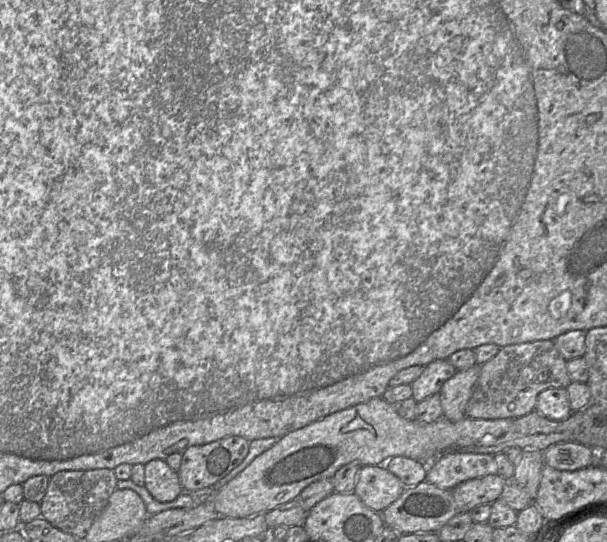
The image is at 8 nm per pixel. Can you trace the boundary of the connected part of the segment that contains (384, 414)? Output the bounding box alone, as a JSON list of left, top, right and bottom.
[211,397,513,518]

